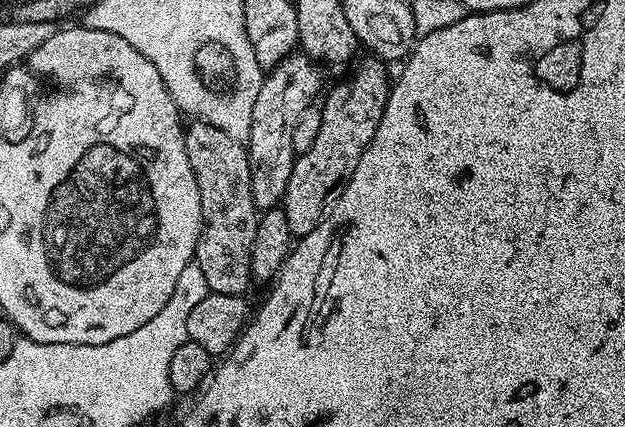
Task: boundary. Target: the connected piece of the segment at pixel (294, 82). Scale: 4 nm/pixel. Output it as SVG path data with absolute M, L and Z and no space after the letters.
M296 51L274 65L263 78L261 91L257 91L257 100L253 102L253 123L245 142L247 157L251 161L251 186L256 210L274 209L283 200L297 156L293 147L293 127L297 127L301 111L312 104L315 96L320 96L322 71L313 58L302 51Z

